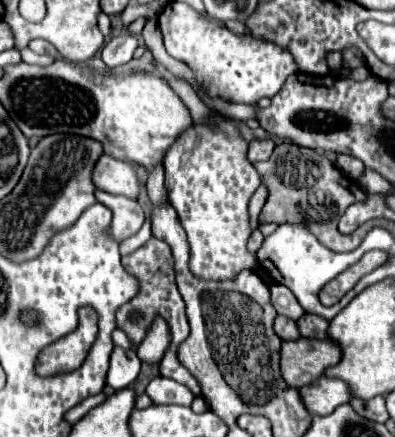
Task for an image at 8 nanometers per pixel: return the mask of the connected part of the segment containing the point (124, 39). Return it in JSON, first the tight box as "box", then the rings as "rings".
{"box":[101,32,139,68],"rings":[[[121,32],[117,36],[113,36],[101,50],[101,58],[109,68],[117,68],[127,64],[133,58],[133,52],[137,50],[139,42],[133,34],[129,32]]]}

